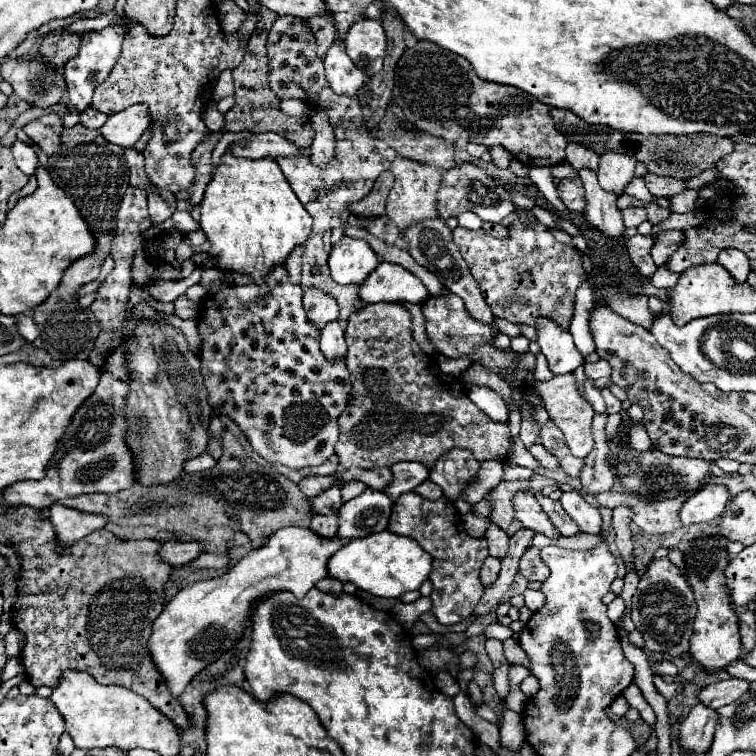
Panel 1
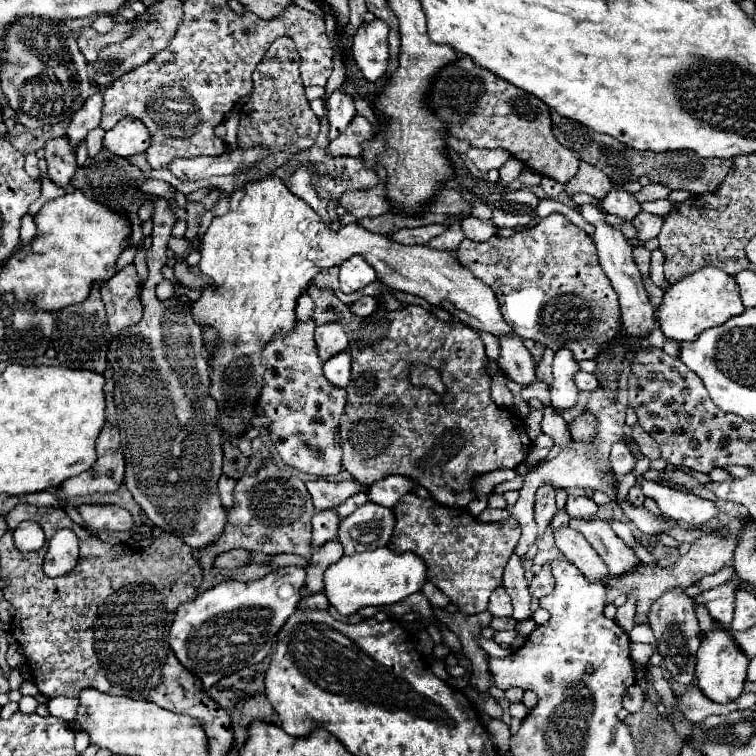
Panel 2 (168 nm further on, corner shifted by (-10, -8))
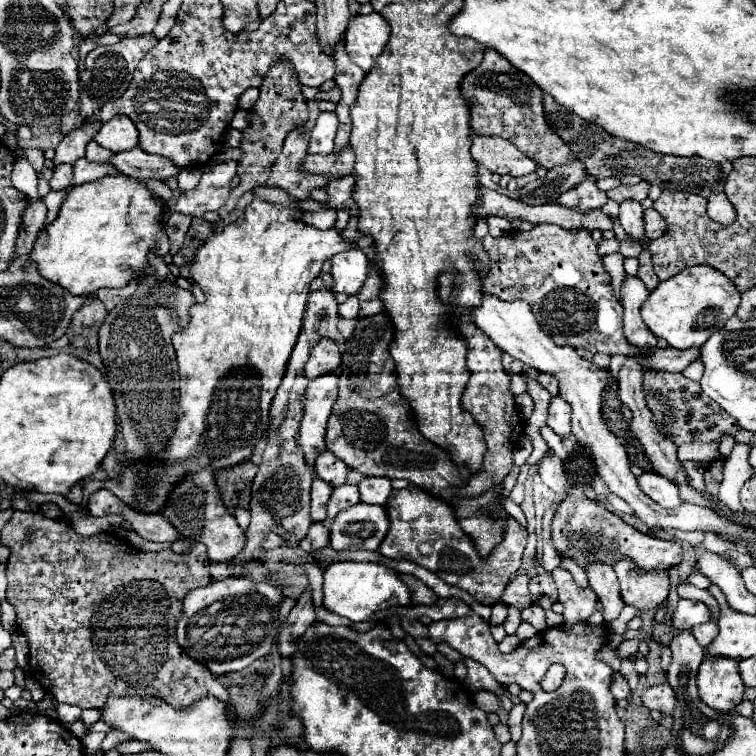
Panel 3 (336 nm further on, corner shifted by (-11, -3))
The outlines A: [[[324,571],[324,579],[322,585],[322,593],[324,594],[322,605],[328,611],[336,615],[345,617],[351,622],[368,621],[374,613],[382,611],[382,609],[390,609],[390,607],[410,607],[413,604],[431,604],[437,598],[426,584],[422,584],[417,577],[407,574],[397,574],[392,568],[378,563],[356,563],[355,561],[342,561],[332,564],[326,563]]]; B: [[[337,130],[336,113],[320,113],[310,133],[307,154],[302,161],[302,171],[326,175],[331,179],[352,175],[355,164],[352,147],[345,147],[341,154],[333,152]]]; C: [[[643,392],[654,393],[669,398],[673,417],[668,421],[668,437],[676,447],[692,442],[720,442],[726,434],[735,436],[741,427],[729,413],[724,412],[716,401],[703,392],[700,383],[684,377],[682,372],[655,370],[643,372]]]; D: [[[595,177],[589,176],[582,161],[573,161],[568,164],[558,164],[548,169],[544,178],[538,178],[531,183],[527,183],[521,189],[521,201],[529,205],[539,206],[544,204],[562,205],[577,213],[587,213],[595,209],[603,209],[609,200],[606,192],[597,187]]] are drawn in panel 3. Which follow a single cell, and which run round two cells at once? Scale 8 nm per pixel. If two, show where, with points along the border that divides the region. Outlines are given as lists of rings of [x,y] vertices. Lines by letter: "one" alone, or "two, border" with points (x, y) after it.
A: two, border (398, 574), (397, 576), (407, 586), (413, 603)
B: two, border (333, 152), (326, 155), (319, 153), (307, 154)
C: one
D: two, border (588, 176), (573, 188), (563, 191), (556, 199), (556, 202)

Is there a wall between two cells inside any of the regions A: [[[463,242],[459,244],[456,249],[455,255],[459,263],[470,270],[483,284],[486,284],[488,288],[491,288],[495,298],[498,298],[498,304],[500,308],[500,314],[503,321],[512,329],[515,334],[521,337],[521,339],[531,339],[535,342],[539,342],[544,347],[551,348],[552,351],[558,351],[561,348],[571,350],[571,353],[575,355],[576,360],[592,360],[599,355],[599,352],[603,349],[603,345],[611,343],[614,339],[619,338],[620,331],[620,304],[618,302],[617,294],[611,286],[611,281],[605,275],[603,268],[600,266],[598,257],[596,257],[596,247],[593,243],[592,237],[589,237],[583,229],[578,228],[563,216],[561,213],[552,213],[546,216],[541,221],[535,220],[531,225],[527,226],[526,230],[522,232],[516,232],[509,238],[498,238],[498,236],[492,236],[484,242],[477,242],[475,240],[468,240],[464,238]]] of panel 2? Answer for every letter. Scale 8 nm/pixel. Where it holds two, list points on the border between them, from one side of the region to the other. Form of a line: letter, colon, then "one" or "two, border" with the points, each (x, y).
A: one

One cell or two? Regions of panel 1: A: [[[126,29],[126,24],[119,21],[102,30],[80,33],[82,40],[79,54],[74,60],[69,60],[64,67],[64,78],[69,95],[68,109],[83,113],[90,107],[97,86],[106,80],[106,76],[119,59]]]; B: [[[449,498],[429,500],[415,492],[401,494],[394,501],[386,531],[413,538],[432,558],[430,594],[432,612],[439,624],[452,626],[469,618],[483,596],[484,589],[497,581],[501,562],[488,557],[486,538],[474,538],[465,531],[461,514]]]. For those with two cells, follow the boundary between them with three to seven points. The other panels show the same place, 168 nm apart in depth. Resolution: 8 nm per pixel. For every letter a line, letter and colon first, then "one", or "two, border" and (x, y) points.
A: one
B: two, border (488, 557), (482, 563), (478, 576), (483, 589)

